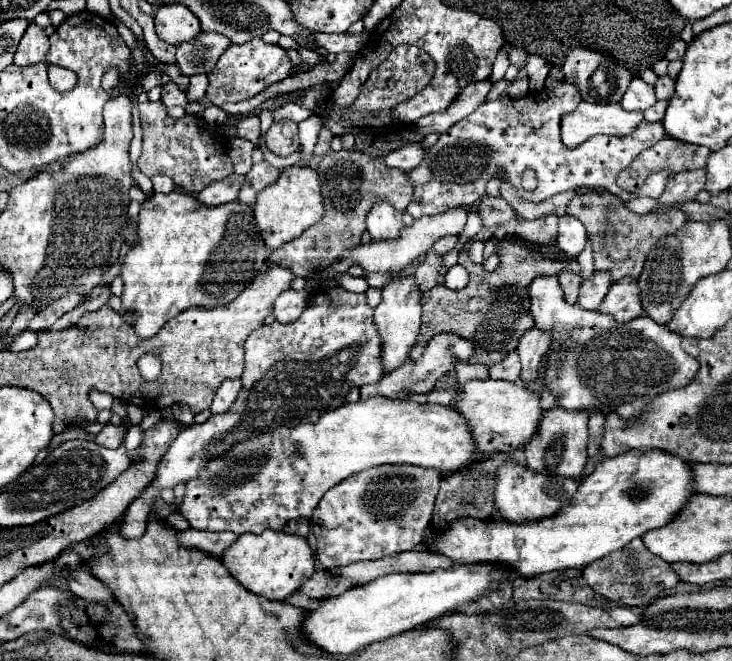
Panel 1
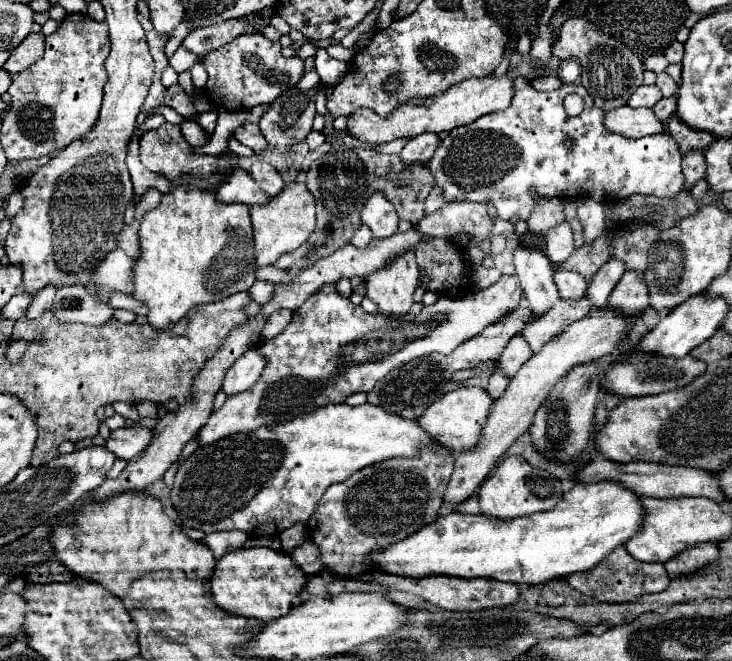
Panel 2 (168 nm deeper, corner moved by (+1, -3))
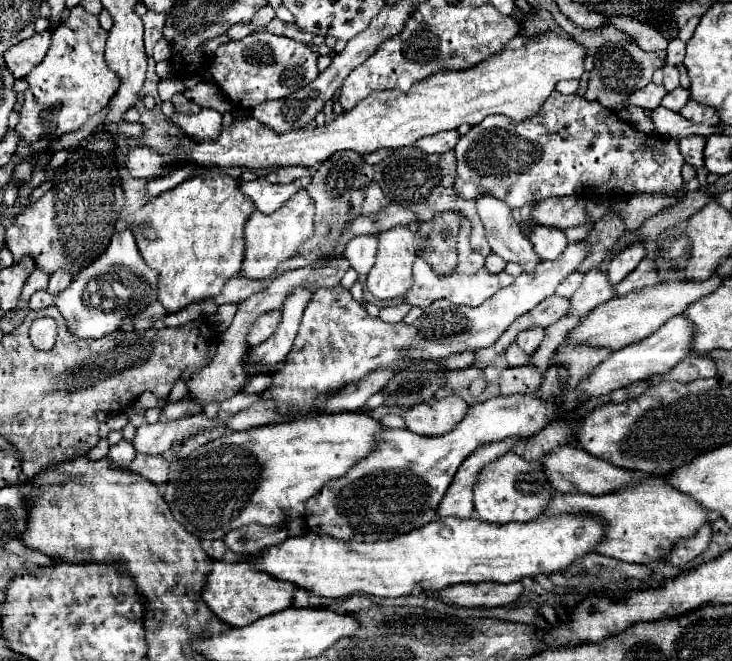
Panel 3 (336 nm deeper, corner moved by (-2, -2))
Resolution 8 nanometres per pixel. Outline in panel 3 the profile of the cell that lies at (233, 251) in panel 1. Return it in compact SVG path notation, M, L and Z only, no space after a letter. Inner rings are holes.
M210 169L210 171L204 171L204 173L200 173L200 175L194 175L194 177L186 179L186 181L182 181L180 185L176 185L174 189L170 189L170 191L158 195L158 197L154 197L154 199L150 199L142 209L138 209L138 211L134 213L134 219L132 219L132 225L130 225L132 235L134 235L134 239L136 239L138 251L140 251L140 255L144 257L146 265L160 271L160 279L158 279L158 287L160 287L160 289L158 289L158 301L160 301L168 311L176 313L176 311L180 311L182 307L186 307L186 305L190 305L190 303L194 303L194 301L200 301L200 299L208 299L208 297L218 295L218 293L222 291L222 285L224 285L230 277L236 277L236 275L238 275L240 265L242 265L242 259L244 259L244 223L248 221L248 217L250 217L252 211L254 211L254 203L250 201L250 197L246 197L246 195L240 191L238 185L240 185L240 181L238 181L236 177L226 175L226 173L222 173L222 171L216 171L216 169Z

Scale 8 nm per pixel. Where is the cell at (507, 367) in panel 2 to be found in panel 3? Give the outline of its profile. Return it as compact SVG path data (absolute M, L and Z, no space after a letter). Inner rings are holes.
M532 325L532 327L528 327L528 329L524 329L524 331L518 333L516 343L520 345L520 349L524 353L530 355L530 353L534 353L538 349L538 345L542 343L542 339L544 339L544 327Z

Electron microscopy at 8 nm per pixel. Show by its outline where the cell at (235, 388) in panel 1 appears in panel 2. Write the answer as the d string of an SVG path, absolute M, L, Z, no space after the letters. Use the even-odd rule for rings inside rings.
M255 348L247 350L247 354L237 358L233 366L227 370L223 380L223 392L227 396L235 396L239 392L249 390L255 384L255 380L259 380L263 366L265 366L265 358Z

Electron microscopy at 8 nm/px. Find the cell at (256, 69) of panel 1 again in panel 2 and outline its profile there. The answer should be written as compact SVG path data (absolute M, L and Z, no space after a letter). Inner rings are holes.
M241 34L227 46L205 56L203 66L209 74L205 96L215 106L227 110L243 110L263 102L273 102L285 90L293 88L303 76L303 60L297 56L283 56L281 44L263 38L261 34Z

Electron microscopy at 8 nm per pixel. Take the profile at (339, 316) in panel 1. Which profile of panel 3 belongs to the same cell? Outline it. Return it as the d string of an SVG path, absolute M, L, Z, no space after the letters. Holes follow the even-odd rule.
M570 243L566 251L554 261L540 261L532 273L522 273L510 287L500 289L490 301L480 307L454 305L450 301L434 301L432 307L412 323L384 323L372 319L346 291L344 287L318 289L314 301L306 307L292 351L286 357L286 365L272 375L274 385L264 391L264 399L278 403L280 413L286 417L304 417L312 413L312 403L320 395L332 395L340 387L360 381L380 365L392 365L400 359L442 359L464 349L492 347L502 333L524 313L532 311L540 301L554 295L558 283L578 271L580 263L588 257L590 243Z

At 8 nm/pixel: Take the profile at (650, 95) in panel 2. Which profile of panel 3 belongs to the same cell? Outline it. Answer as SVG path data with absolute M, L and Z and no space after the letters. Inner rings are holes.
M648 83L646 87L634 91L628 99L630 99L630 105L638 105L642 109L656 109L656 107L660 107L660 101L664 95L666 95L664 85Z

